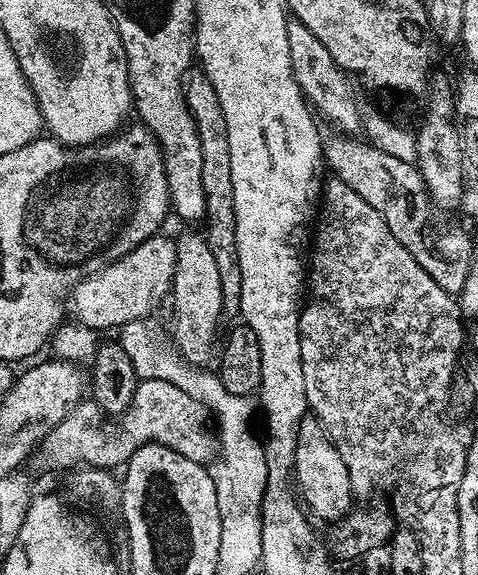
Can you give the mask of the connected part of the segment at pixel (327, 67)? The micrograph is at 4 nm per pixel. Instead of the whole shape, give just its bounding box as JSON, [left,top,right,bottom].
[287,18,362,134]

